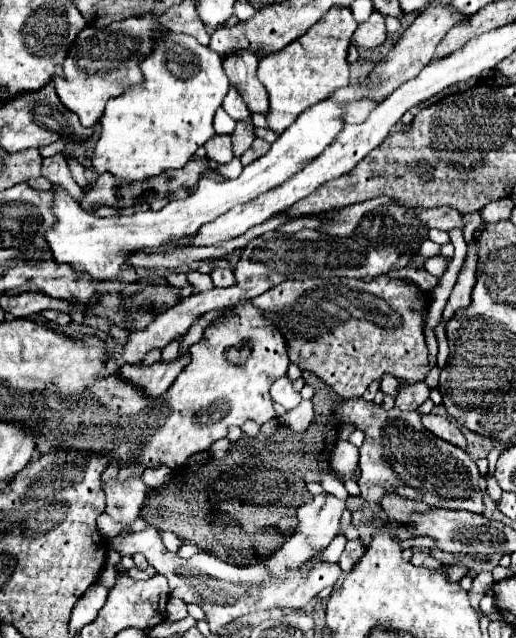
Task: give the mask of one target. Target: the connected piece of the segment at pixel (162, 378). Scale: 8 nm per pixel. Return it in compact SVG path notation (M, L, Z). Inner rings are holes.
M178 353L174 361L158 361L154 365L124 365L124 369L120 369L120 375L136 383L152 397L160 397L188 365L188 359L190 353Z

